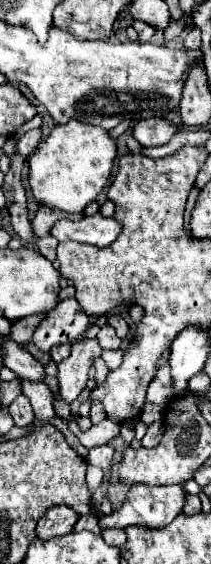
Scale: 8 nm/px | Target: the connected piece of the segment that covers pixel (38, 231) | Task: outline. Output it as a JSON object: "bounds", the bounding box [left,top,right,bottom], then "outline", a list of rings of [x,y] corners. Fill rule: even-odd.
{"bounds":[31,205,83,237],"outline":[[[43,205],[43,207],[39,207],[35,219],[31,221],[33,235],[35,235],[35,237],[47,237],[49,231],[51,231],[51,227],[53,227],[53,223],[59,221],[61,217],[67,217],[67,219],[79,219],[79,217],[83,217],[83,213],[71,215],[71,213],[57,211],[57,209],[53,209],[53,207],[45,207],[45,205]]]}

